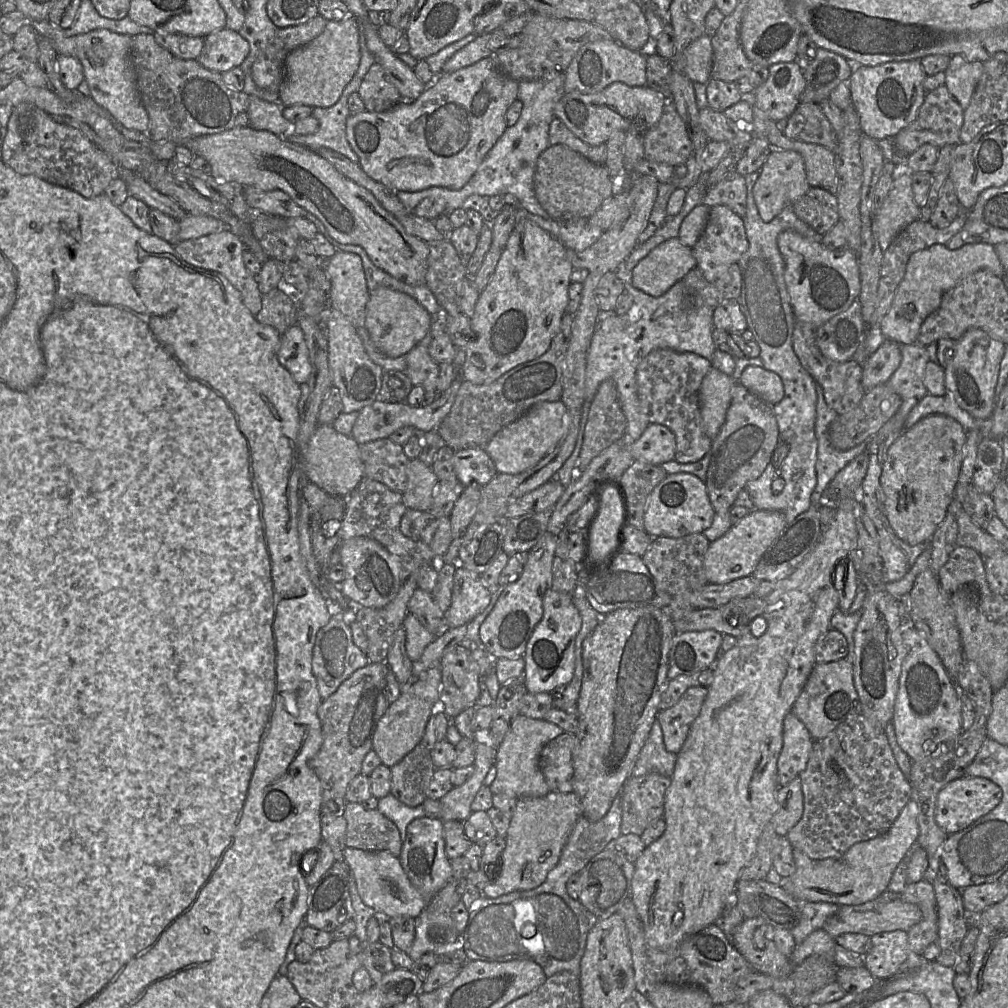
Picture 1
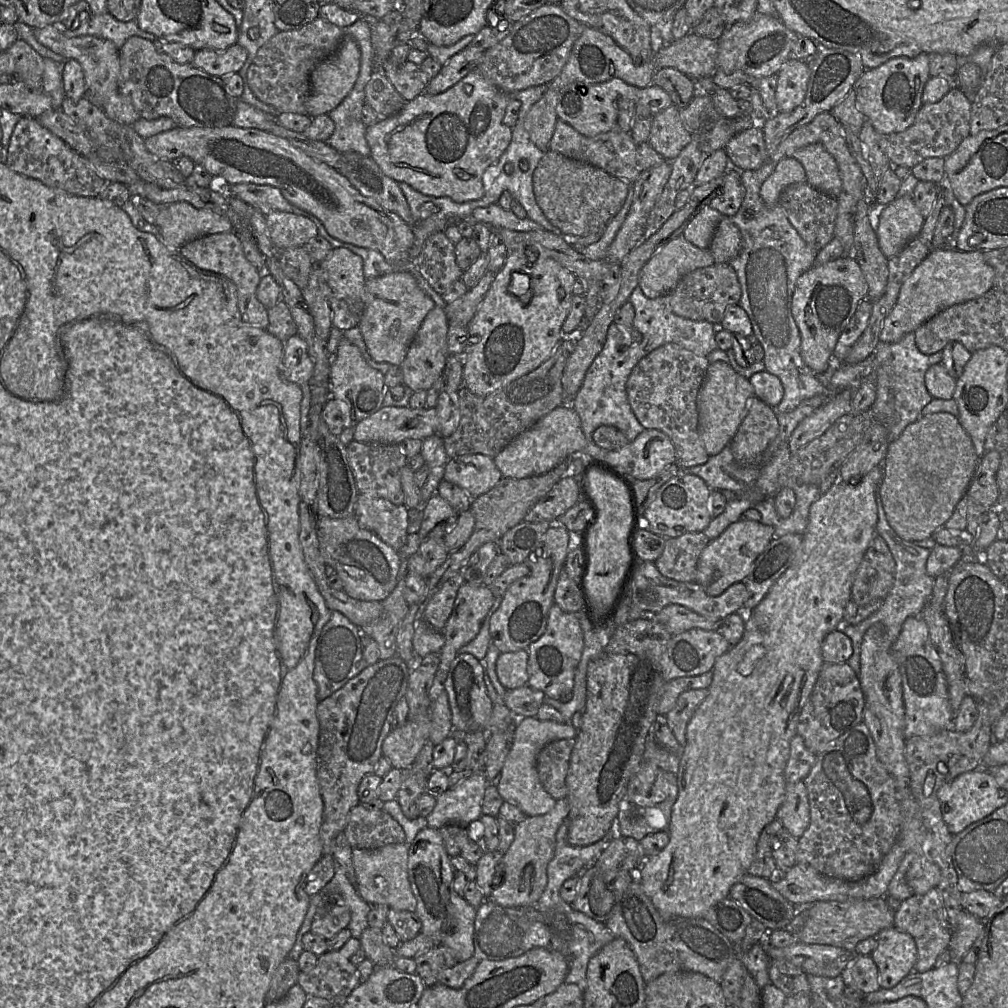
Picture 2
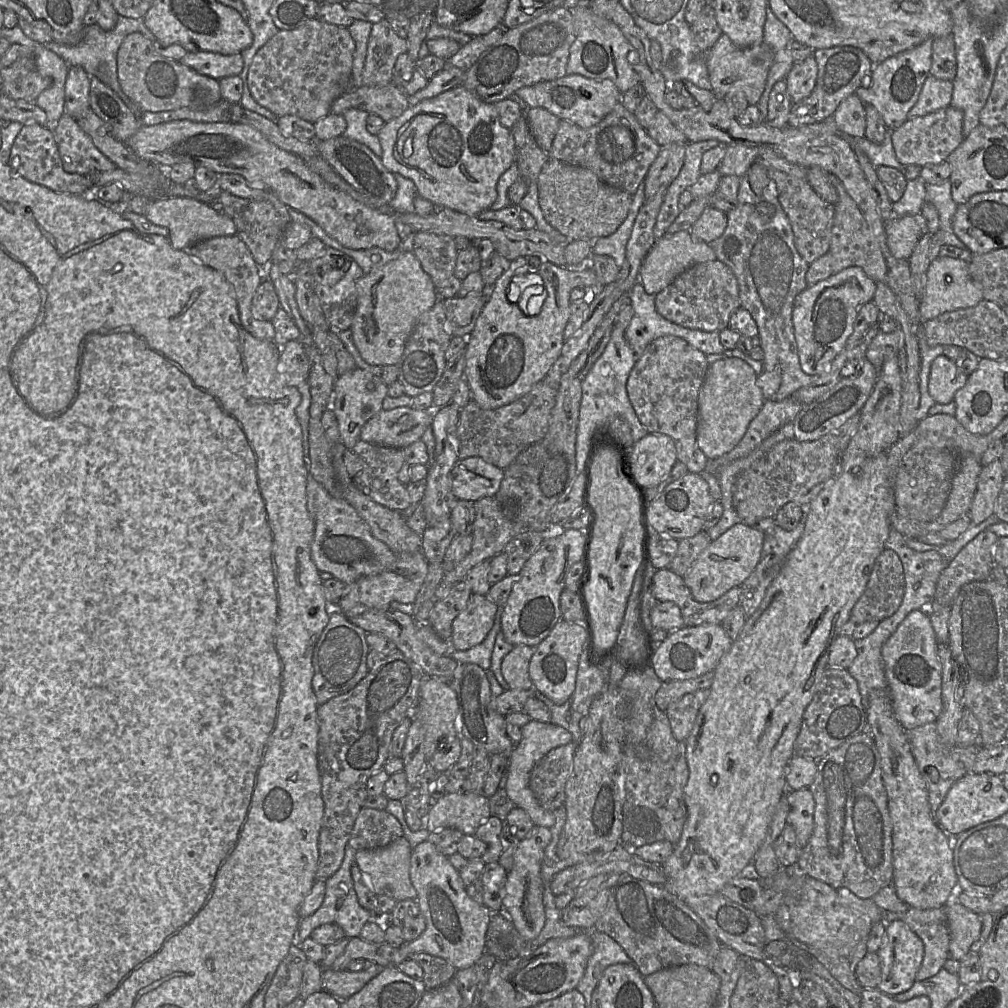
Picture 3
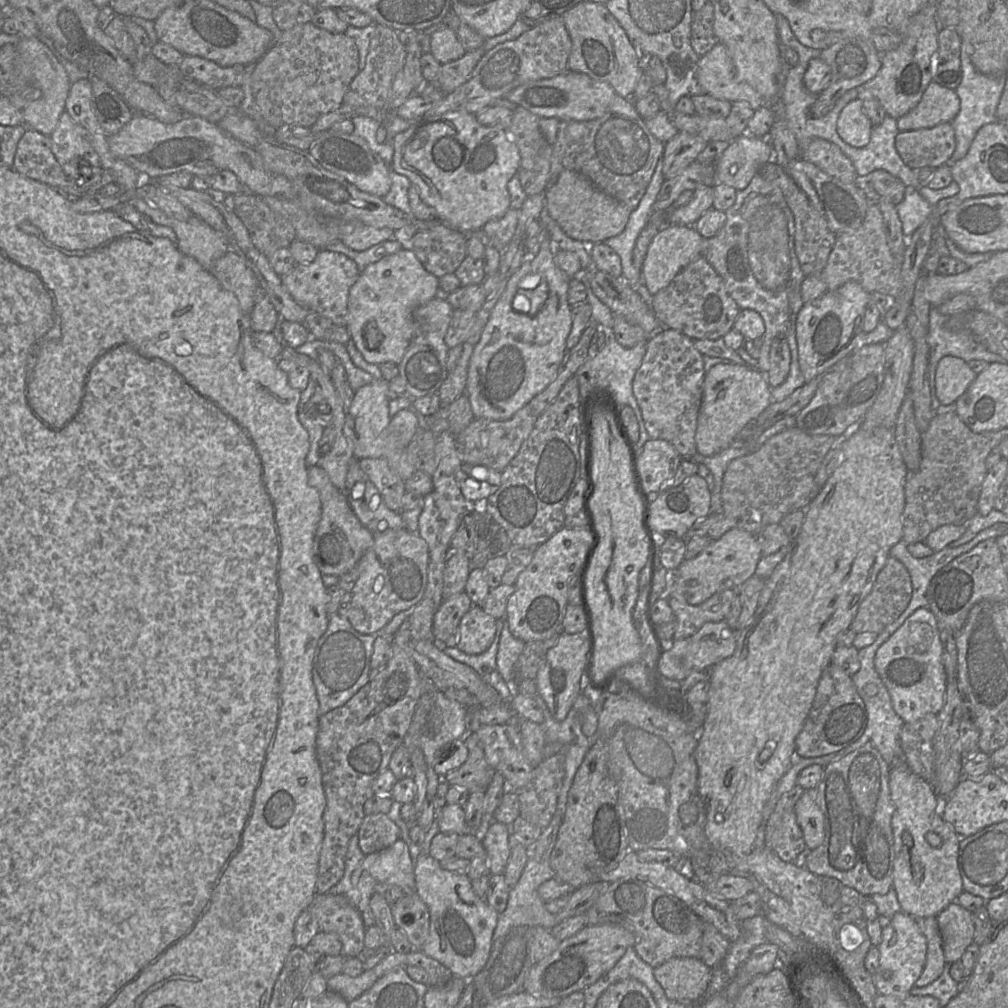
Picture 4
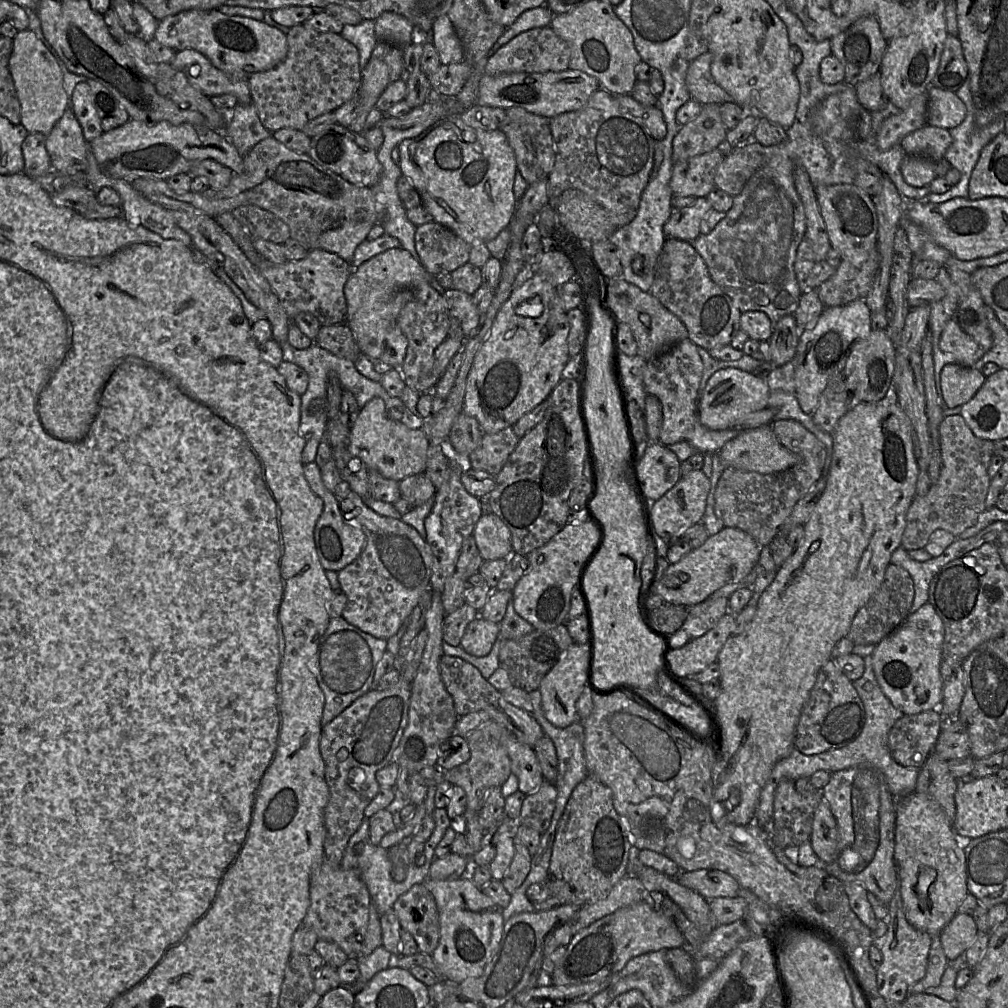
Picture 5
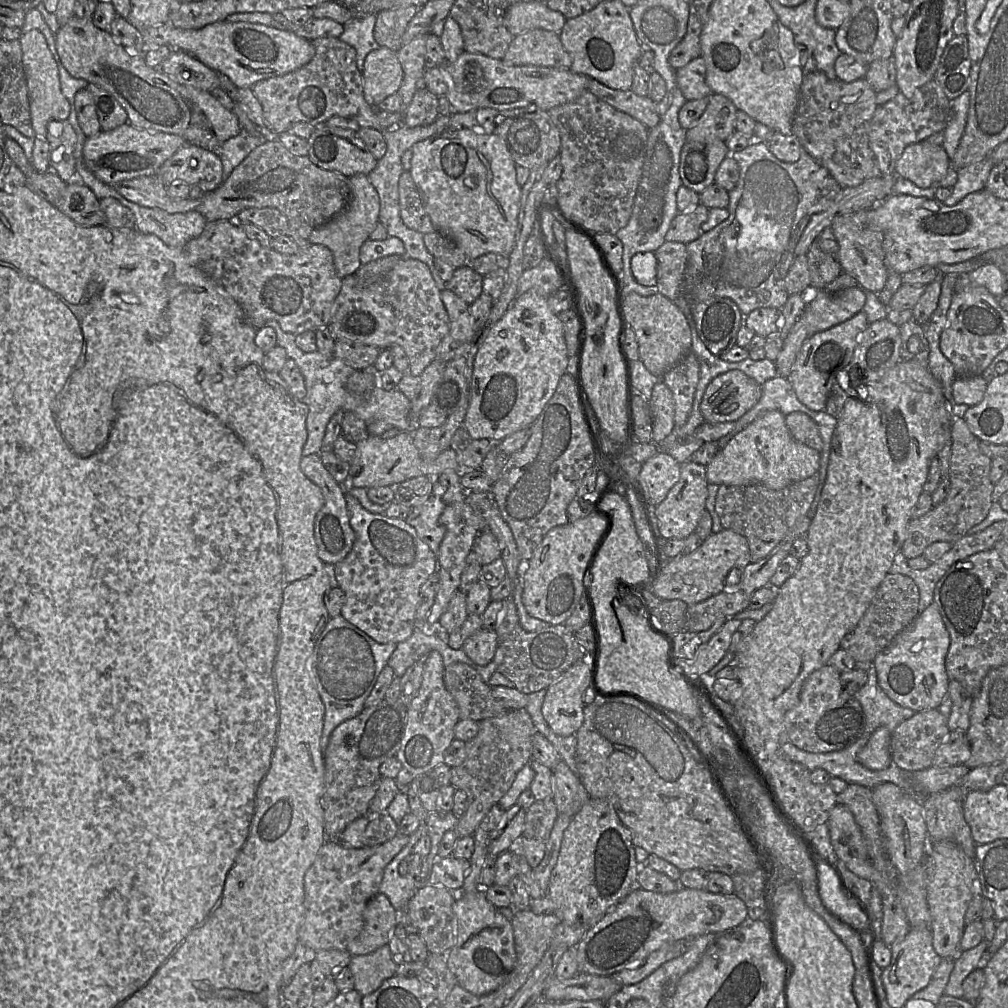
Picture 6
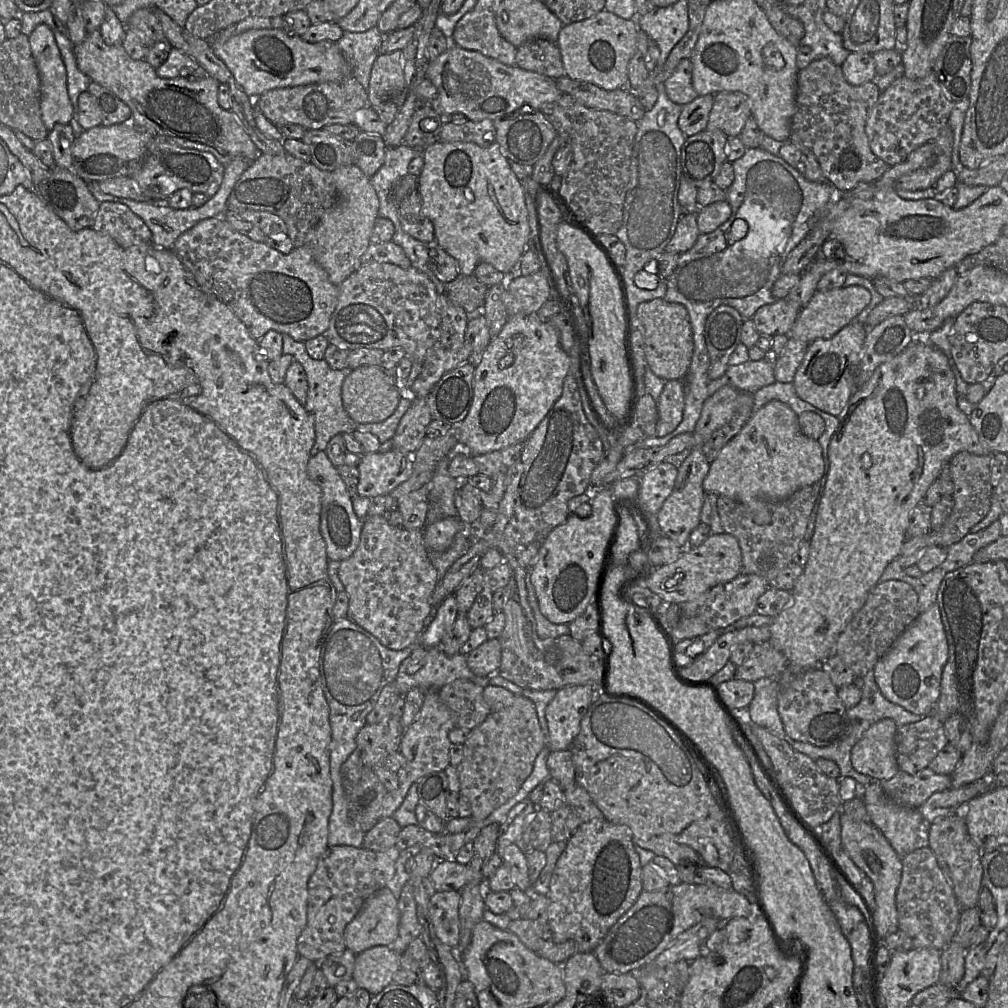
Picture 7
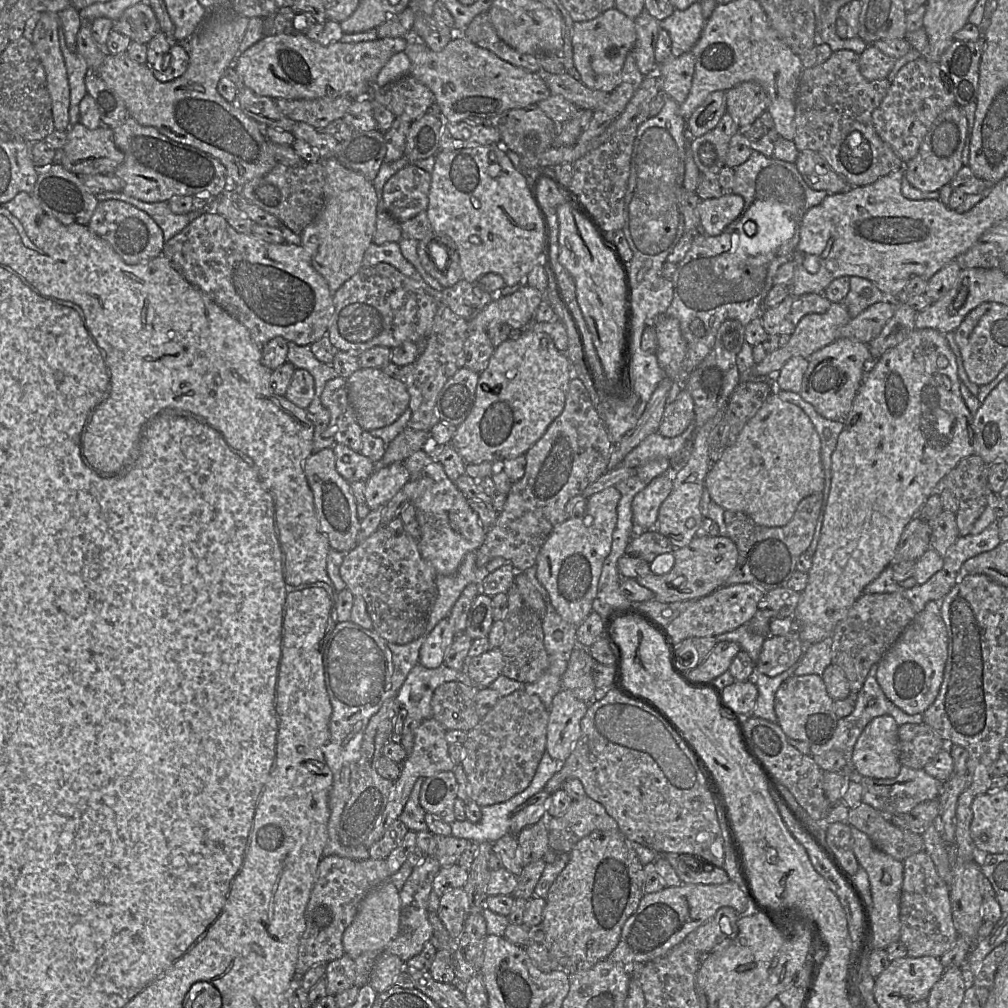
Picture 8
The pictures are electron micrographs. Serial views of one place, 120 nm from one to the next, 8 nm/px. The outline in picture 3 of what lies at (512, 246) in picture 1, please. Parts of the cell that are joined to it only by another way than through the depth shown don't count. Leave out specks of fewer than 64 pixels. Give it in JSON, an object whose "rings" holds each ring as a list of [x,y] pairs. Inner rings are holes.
{"rings":[[[525,256],[518,257],[515,260],[507,263],[507,268],[504,271],[504,273],[497,279],[494,286],[488,290],[487,301],[479,317],[477,318],[476,324],[475,324],[475,327],[472,333],[467,338],[467,346],[465,349],[466,363],[465,363],[465,368],[464,368],[464,378],[466,379],[469,385],[469,388],[472,392],[472,399],[479,405],[479,407],[485,410],[490,410],[490,409],[496,409],[496,408],[505,406],[507,404],[510,404],[514,402],[515,400],[519,399],[520,397],[524,396],[525,394],[527,394],[536,383],[542,381],[545,378],[548,371],[550,370],[550,368],[552,367],[552,365],[555,363],[555,361],[560,355],[560,352],[561,352],[561,349],[564,343],[564,330],[570,318],[570,306],[572,303],[570,299],[570,292],[572,289],[578,286],[586,286],[590,289],[599,289],[605,285],[599,284],[597,275],[595,271],[591,268],[590,264],[583,266],[583,267],[569,268],[569,267],[560,267],[550,261],[545,260],[542,262],[539,269],[537,269],[531,265],[530,260],[526,258]],[[535,285],[544,285],[547,291],[547,297],[543,303],[540,313],[535,316],[530,316],[530,315],[525,314],[519,308],[518,301],[519,301],[519,297],[522,295],[522,293],[525,291],[526,288],[532,287]]]}

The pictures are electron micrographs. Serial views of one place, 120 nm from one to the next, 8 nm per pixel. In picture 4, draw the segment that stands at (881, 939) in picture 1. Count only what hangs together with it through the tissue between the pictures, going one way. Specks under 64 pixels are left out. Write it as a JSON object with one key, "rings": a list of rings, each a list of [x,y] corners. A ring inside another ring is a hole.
{"rings":[[[903,911],[896,912],[889,924],[882,929],[882,940],[877,946],[880,952],[879,967],[874,975],[879,994],[905,996],[921,976],[927,956],[927,940],[914,917]]]}

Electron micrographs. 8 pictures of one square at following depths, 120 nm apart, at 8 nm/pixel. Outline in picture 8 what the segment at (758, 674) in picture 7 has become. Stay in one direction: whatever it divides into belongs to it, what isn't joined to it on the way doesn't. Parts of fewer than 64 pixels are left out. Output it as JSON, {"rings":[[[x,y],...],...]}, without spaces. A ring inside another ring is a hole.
{"rings":[[[796,629],[784,636],[766,638],[755,664],[756,673],[769,677],[783,673],[800,660],[805,647]]]}

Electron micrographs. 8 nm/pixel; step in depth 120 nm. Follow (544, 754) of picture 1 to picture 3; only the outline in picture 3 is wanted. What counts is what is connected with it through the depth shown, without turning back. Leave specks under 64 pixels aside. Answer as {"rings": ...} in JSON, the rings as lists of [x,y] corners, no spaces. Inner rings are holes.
{"rings":[[[571,741],[550,750],[534,764],[529,787],[544,809],[554,812],[564,804],[565,786],[573,769],[576,748],[577,744]]]}

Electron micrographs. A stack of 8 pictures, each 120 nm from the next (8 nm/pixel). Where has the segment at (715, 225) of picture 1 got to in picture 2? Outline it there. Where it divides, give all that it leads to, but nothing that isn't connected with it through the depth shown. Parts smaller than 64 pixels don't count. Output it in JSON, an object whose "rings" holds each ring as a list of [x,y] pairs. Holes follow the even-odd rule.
{"rings":[[[723,216],[713,235],[709,251],[715,264],[729,263],[742,249],[742,235],[728,216]]]}

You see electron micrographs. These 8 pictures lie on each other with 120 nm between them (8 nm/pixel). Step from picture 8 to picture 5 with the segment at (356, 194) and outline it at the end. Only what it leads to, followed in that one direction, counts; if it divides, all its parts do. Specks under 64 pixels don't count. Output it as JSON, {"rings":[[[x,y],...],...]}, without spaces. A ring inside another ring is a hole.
{"rings":[[[345,221],[319,236],[319,249],[334,253],[350,264],[355,249],[366,240],[373,226],[374,223],[367,221]]]}

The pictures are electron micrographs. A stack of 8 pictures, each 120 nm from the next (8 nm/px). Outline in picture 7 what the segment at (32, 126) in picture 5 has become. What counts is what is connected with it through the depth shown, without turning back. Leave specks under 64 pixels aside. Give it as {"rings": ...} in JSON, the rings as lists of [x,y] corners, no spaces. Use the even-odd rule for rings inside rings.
{"rings":[[[39,24],[28,36],[32,56],[35,60],[41,85],[40,113],[41,119],[50,132],[56,123],[68,124],[72,119],[73,105],[67,90],[67,73],[61,53],[51,29],[45,24]]]}

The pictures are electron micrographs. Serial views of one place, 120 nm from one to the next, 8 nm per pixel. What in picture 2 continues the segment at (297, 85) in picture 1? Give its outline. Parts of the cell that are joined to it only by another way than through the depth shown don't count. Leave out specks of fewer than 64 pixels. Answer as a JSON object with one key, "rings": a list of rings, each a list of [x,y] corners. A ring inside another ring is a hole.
{"rings":[[[345,35],[339,48],[325,60],[321,61],[310,75],[311,91],[305,102],[306,114],[314,118],[334,110],[348,95],[359,74],[361,51],[357,42]]]}

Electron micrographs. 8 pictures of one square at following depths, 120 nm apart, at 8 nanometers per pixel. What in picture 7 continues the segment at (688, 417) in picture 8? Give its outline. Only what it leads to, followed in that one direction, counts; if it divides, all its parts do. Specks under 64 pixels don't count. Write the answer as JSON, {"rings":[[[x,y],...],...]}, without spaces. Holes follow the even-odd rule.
{"rings":[[[683,380],[666,381],[663,391],[657,401],[657,437],[664,437],[678,427],[683,419],[684,403]]]}

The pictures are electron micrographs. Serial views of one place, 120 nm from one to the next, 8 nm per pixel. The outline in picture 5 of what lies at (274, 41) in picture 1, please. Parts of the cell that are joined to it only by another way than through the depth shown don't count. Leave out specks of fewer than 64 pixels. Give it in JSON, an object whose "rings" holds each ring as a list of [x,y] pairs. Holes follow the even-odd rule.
{"rings":[[[297,24],[291,27],[286,35],[288,51],[285,59],[274,68],[255,72],[248,78],[252,103],[261,124],[271,133],[282,128],[302,130],[310,120],[333,112],[351,100],[357,94],[361,84],[358,49],[340,34],[321,32],[303,24]]]}

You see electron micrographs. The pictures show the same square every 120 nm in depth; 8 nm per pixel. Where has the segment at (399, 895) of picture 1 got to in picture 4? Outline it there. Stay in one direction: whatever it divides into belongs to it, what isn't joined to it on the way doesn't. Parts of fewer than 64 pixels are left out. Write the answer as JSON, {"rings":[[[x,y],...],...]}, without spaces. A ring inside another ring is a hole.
{"rings":[[[401,838],[390,847],[367,854],[362,867],[378,883],[397,885],[404,895],[416,893],[413,858]]]}

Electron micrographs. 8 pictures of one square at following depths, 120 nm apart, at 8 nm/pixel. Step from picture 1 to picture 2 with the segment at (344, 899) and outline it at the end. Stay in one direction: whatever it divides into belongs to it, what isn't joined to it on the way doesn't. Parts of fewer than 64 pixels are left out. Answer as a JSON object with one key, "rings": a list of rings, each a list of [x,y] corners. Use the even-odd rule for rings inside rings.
{"rings":[[[324,891],[321,894],[310,932],[328,940],[347,928],[351,912],[339,891]]]}

